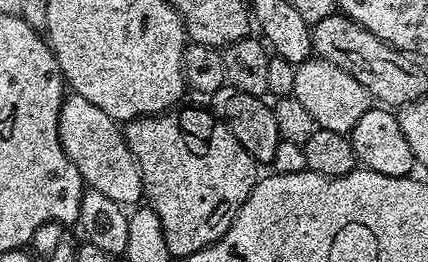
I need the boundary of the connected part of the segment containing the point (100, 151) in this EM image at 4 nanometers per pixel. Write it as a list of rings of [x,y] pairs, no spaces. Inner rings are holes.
[[[70,94],[62,102],[58,134],[64,154],[82,175],[83,185],[87,189],[100,191],[105,197],[112,198],[112,201],[123,206],[137,205],[143,199],[142,175],[136,158],[128,150],[119,121],[104,114],[104,110],[92,106],[88,98]]]

